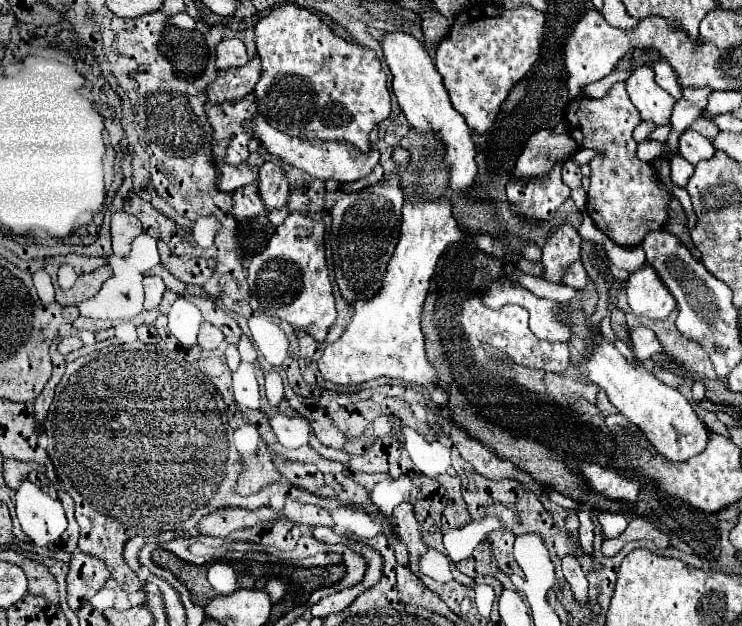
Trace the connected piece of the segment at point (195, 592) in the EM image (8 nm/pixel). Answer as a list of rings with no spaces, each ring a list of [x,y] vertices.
[[[156,549],[156,553],[152,553],[152,561],[156,565],[168,569],[178,581],[184,583],[196,605],[204,607],[206,601],[210,601],[214,597],[214,589],[210,587],[210,583],[206,579],[206,571],[210,567],[208,563],[206,565],[192,565],[192,563],[178,559],[174,553],[170,553],[166,549]]]

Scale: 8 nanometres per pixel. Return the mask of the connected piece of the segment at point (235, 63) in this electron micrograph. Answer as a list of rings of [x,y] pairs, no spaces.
[[[222,39],[216,45],[216,67],[228,69],[228,67],[240,67],[248,63],[246,47],[240,39]]]

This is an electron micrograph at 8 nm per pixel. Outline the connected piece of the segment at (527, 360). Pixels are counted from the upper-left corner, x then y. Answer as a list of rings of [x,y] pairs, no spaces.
[[[480,293],[470,295],[462,305],[460,325],[464,333],[468,335],[468,341],[472,347],[490,345],[504,353],[512,363],[518,363],[522,367],[530,369],[542,369],[542,371],[564,371],[570,365],[570,349],[566,343],[542,343],[540,339],[532,337],[534,333],[528,329],[526,309],[520,305],[504,305],[502,309],[490,309],[484,307]]]

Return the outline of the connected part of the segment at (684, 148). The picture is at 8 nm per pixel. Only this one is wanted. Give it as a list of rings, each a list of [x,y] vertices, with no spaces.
[[[686,129],[686,131],[680,135],[678,153],[680,153],[686,161],[690,161],[692,165],[696,165],[698,161],[712,157],[712,155],[714,155],[714,149],[712,149],[710,139],[702,137],[700,133],[696,133],[696,131],[692,131],[692,129]]]

